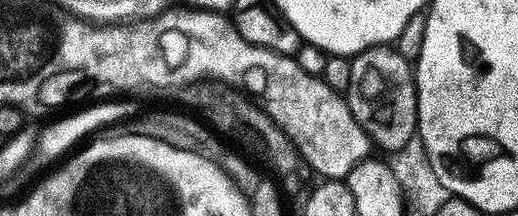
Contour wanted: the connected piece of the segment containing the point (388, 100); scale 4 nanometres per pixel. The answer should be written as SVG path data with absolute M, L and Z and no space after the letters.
M384 45L371 47L360 55L351 59L352 75L349 76L349 89L345 92L345 98L357 125L361 125L368 140L375 143L381 150L394 153L417 135L419 125L419 110L417 109L417 97L415 96L415 77L412 64L405 57L401 57L394 46Z

